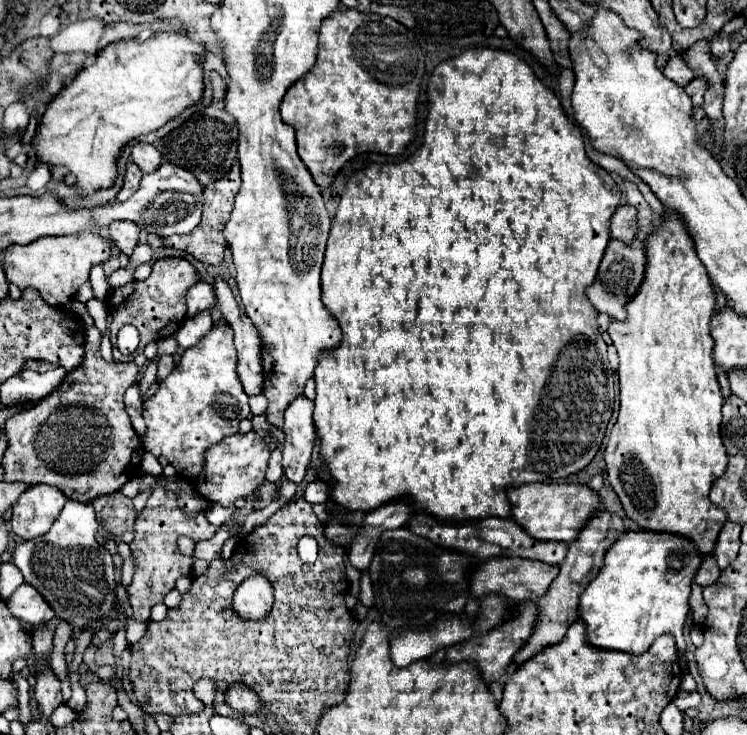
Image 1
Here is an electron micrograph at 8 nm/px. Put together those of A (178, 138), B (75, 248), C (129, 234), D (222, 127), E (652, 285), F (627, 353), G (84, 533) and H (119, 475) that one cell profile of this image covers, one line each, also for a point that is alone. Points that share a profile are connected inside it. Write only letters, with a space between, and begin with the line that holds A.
A D
B
C
E F
G
H

